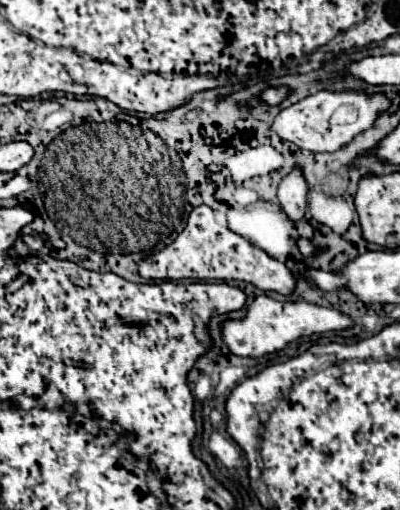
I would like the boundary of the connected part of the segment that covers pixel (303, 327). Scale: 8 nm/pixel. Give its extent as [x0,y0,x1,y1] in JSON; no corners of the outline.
[223,295,353,357]

